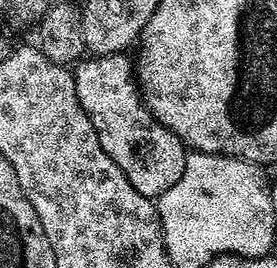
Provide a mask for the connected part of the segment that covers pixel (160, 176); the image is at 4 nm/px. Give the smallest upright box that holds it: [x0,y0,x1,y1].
[72,53,187,197]

